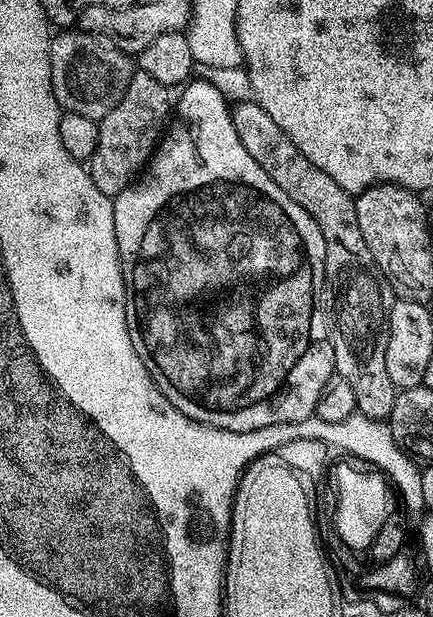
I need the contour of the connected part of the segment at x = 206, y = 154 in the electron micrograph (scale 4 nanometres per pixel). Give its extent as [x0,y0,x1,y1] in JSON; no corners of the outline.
[112,78,336,432]

